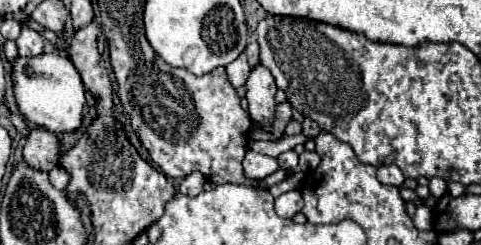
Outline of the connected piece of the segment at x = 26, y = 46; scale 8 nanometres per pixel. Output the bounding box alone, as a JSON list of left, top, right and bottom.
[17,28,45,58]

